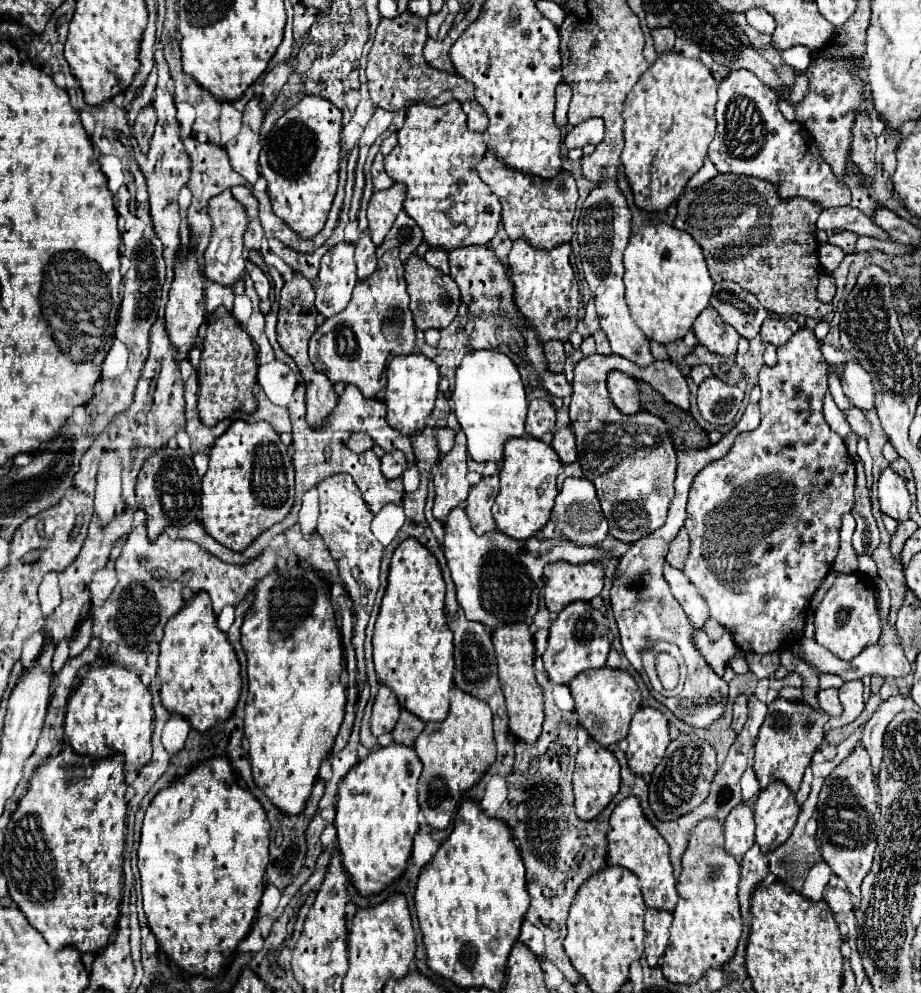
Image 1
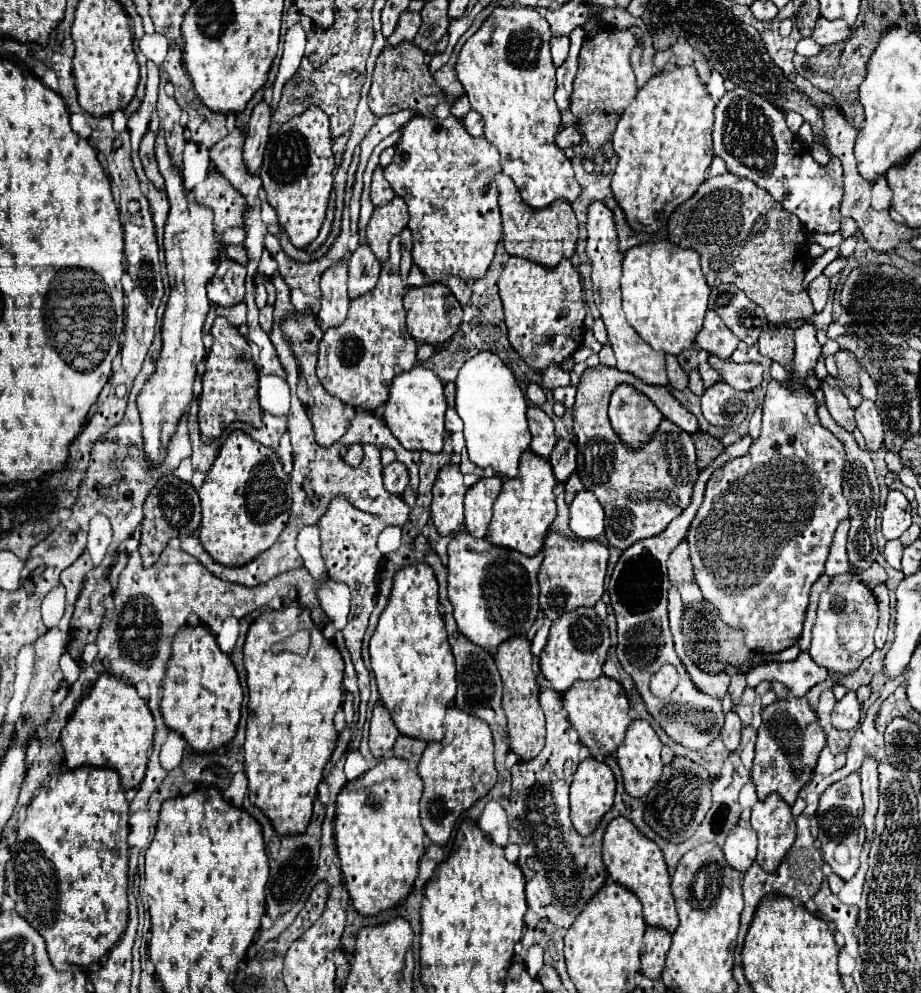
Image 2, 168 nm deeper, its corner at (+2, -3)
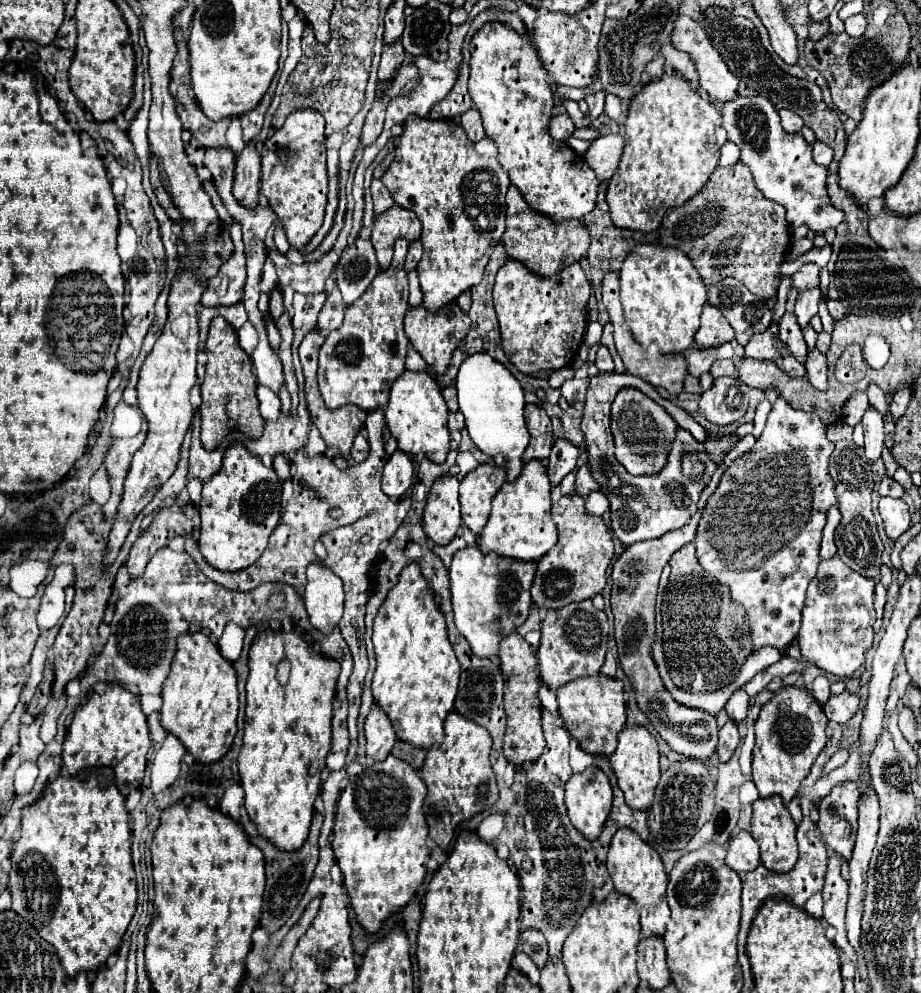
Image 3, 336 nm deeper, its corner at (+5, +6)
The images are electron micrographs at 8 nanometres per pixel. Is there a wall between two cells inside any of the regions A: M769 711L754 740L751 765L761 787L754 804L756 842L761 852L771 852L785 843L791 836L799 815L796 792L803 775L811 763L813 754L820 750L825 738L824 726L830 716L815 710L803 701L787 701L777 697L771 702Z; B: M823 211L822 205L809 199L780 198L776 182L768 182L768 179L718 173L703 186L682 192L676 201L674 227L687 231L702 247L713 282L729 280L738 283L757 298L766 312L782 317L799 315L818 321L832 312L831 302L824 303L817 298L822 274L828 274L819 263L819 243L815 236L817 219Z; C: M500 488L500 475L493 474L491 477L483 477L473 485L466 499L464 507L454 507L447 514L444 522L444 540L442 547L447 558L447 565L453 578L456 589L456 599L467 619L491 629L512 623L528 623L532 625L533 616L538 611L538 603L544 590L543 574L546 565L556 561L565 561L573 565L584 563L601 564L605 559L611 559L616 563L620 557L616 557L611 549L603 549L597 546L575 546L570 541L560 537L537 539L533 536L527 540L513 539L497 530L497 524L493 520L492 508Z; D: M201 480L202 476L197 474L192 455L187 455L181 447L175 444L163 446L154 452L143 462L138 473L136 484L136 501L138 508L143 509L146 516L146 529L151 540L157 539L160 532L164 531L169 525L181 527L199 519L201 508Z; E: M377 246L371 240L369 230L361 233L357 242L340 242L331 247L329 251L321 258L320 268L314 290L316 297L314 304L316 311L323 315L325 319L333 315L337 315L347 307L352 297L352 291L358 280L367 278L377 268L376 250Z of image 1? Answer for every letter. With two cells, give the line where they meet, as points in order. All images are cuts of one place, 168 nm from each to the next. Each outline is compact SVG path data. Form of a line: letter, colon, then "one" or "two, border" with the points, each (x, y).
A: two, border (761, 789), (765, 788), (772, 781), (782, 780), (795, 792)
B: one
C: two, border (463, 507), (471, 528), (477, 534), (496, 530)
D: one
E: two, border (354, 244), (353, 259), (358, 279)

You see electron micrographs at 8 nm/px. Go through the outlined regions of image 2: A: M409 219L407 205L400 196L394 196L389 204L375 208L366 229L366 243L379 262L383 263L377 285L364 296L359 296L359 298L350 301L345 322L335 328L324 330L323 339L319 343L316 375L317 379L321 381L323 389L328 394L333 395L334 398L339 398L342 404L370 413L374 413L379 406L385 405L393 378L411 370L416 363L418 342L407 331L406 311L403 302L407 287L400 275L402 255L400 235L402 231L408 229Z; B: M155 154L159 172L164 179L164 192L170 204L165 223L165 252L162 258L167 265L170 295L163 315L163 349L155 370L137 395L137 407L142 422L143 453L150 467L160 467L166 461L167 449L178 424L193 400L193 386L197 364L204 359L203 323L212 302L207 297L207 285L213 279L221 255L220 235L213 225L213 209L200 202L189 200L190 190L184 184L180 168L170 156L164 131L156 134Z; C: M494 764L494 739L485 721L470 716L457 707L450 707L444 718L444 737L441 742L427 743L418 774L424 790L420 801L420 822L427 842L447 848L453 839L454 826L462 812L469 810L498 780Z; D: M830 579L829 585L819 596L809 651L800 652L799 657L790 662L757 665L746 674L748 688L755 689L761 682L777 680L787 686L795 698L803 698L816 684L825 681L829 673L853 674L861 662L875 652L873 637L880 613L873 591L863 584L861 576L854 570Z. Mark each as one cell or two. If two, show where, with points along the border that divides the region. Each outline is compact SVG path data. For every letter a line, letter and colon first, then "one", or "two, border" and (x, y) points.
A: two, border (399, 235), (395, 235), (390, 240), (389, 258), (383, 264)
B: one
C: one
D: two, border (808, 652), (809, 656), (817, 664), (830, 672)

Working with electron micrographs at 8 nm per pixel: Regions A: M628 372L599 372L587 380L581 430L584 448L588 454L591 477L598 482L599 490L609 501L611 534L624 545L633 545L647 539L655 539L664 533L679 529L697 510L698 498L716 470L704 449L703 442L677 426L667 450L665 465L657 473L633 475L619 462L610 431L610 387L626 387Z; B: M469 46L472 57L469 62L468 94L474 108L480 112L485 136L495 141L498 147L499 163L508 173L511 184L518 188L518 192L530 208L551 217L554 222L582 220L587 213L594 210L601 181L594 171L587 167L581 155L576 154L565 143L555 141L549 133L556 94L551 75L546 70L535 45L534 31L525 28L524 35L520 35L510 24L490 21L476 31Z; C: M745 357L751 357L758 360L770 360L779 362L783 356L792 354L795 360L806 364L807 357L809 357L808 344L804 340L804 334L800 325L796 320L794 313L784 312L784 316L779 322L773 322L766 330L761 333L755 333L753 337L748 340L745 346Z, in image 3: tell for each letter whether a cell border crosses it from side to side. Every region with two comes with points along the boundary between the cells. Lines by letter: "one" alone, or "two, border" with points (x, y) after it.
A: one
B: one
C: two, border (779, 322), (777, 325), (778, 334), (788, 347), (790, 353)

